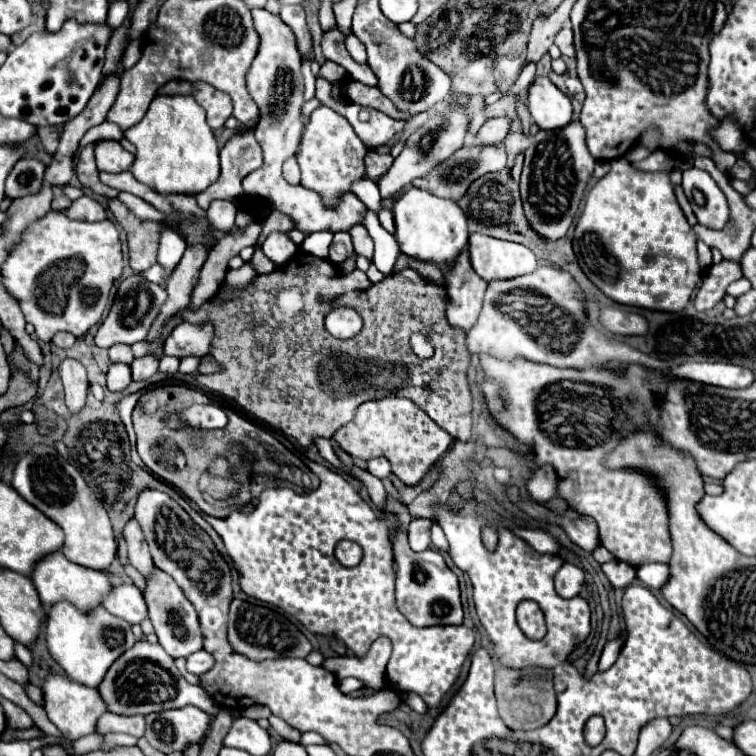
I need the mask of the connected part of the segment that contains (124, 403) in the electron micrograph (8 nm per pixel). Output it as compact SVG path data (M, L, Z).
M140 389L140 391L136 391L136 393L130 393L130 395L124 395L124 397L122 397L120 401L116 401L116 405L114 405L114 409L116 409L116 413L120 415L126 431L128 431L128 437L130 437L132 461L134 461L136 465L140 465L140 467L144 467L144 463L142 463L142 459L140 459L138 453L136 453L136 433L134 433L134 425L132 425L130 415L132 415L132 409L134 409L134 405L136 405L136 401L140 399L142 393L144 393L144 389Z

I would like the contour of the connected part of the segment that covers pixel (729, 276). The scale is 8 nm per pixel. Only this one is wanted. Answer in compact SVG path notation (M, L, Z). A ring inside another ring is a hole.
M722 259L720 263L710 265L702 277L702 287L696 293L694 307L698 311L708 311L716 307L716 303L720 303L722 297L726 295L726 287L740 277L742 277L742 269L738 261Z

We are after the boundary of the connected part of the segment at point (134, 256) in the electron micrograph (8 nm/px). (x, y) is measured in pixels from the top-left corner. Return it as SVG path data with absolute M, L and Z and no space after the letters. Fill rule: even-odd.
M118 199L108 201L108 211L116 217L128 237L128 261L134 271L146 271L150 265L156 263L156 249L158 249L158 233L160 225L154 221L140 221L126 205Z

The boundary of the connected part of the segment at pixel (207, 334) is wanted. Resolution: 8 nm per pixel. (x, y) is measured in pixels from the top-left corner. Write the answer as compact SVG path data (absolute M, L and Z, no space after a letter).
M184 321L176 325L174 331L168 335L168 339L164 341L164 355L204 357L208 353L212 337L214 337L214 325L210 321L200 325Z

